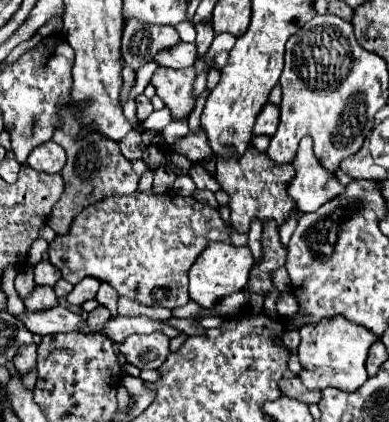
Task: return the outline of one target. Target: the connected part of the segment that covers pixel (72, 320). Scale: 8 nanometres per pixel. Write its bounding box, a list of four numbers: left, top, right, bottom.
[18,305,86,335]

